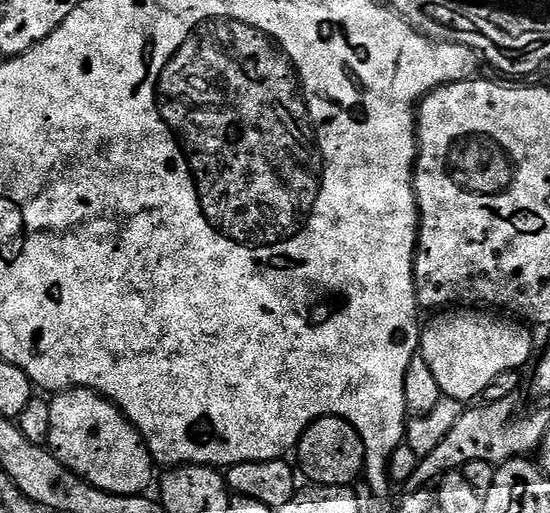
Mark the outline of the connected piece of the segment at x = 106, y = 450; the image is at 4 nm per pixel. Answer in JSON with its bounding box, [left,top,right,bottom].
[47,387,154,495]

